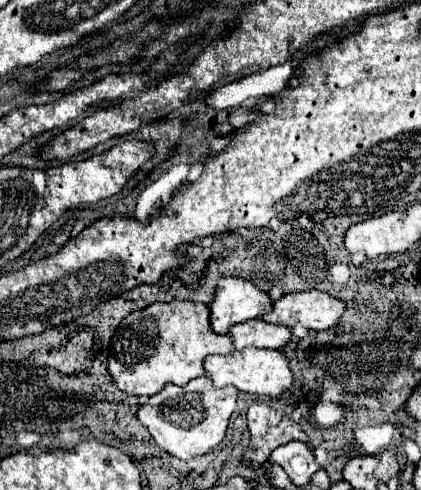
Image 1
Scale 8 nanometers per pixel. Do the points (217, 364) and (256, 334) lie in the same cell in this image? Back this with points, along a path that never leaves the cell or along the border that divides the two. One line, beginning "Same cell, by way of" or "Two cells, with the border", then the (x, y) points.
Two cells, with the border (236, 350), (246, 349), (249, 347), (260, 347), (284, 352)

